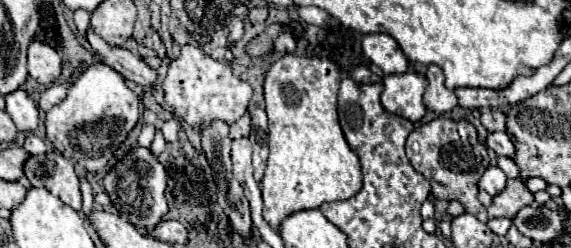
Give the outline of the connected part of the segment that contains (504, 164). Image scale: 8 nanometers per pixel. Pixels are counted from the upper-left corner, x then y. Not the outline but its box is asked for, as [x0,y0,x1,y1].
[496,156,520,178]

